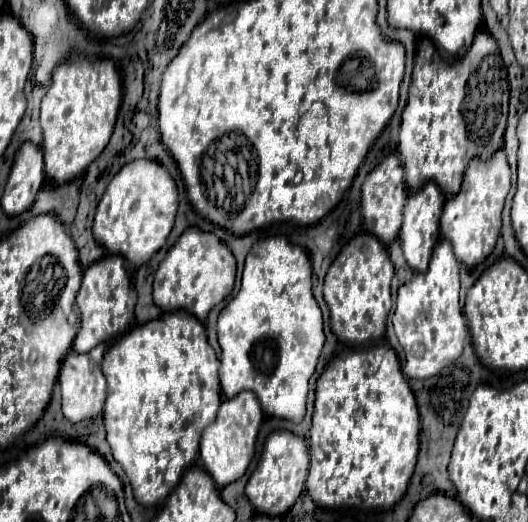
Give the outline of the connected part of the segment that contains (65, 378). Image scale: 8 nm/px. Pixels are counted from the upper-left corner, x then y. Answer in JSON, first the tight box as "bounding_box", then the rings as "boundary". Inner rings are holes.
{"bounding_box":[60,344,106,422],"boundary":[[[98,344],[94,350],[88,354],[76,354],[70,352],[60,368],[60,388],[62,388],[62,412],[70,422],[82,422],[82,420],[92,420],[102,414],[104,410],[104,400],[106,400],[106,378],[100,370],[102,358],[106,352],[106,344]]]}

